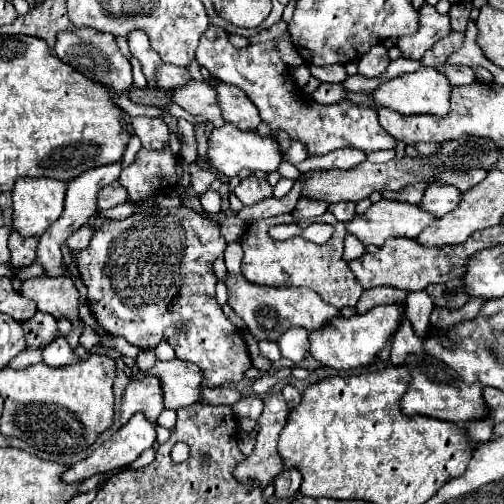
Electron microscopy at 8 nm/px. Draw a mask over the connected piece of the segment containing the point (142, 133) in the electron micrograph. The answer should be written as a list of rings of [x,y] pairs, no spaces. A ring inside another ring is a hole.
[[[134,117],[130,119],[134,133],[140,137],[146,149],[168,149],[168,125],[162,119]]]

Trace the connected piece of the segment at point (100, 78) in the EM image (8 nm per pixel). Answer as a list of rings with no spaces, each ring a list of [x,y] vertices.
[[[88,27],[76,29],[74,33],[62,31],[62,33],[58,35],[54,53],[56,53],[56,57],[58,57],[62,63],[70,65],[72,69],[76,69],[78,73],[82,73],[82,75],[88,77],[90,81],[108,87],[110,91],[124,93],[124,91],[128,91],[128,89],[134,85],[132,65],[130,65],[130,61],[120,53],[120,49],[118,49],[118,45],[116,45],[116,41],[114,41],[114,35],[110,35],[110,33],[102,33],[102,31],[88,29]]]

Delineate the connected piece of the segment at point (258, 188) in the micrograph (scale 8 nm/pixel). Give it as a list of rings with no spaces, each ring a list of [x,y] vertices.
[[[250,177],[250,179],[240,181],[240,185],[236,187],[234,195],[236,195],[244,205],[254,205],[254,203],[258,203],[258,201],[262,201],[262,199],[272,197],[272,187],[266,183],[266,179]]]

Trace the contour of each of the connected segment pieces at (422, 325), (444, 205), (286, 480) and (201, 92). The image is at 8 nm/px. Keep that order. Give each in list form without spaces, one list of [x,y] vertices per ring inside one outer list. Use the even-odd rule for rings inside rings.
[[[414,291],[414,293],[408,293],[408,299],[406,299],[406,317],[410,319],[412,323],[412,329],[418,337],[426,337],[428,331],[430,331],[430,311],[432,311],[434,303],[430,299],[430,295],[426,291]]]
[[[432,183],[426,187],[426,193],[422,197],[420,207],[426,209],[428,213],[432,213],[434,217],[442,217],[448,211],[456,209],[460,197],[462,197],[462,193],[458,189],[454,189],[454,185]]]
[[[286,469],[282,471],[276,479],[274,479],[274,489],[276,489],[276,497],[278,499],[290,499],[298,493],[302,475],[298,473],[298,469]]]
[[[188,81],[182,89],[172,91],[172,101],[192,115],[204,115],[214,127],[224,125],[220,107],[216,103],[216,91],[206,81]]]

